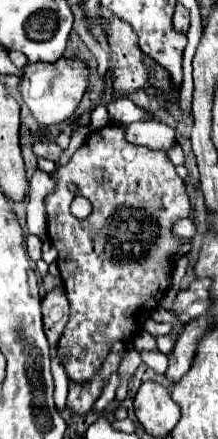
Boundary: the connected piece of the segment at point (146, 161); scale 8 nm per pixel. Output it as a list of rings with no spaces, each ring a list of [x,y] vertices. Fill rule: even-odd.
[[[116,122],[90,132],[86,144],[82,144],[70,162],[58,168],[52,176],[56,180],[56,188],[44,200],[48,214],[48,238],[50,244],[60,252],[58,268],[70,300],[70,320],[64,336],[58,342],[58,358],[62,360],[70,380],[88,382],[94,378],[94,374],[98,374],[114,342],[134,342],[134,338],[144,332],[146,318],[150,318],[156,310],[156,304],[162,302],[164,292],[172,282],[172,256],[182,246],[174,236],[172,226],[176,220],[188,218],[192,206],[186,184],[176,174],[176,166],[170,162],[168,154],[130,144],[124,136],[124,126]],[[70,182],[78,184],[80,194],[92,202],[94,210],[84,220],[74,218],[70,212]]]

